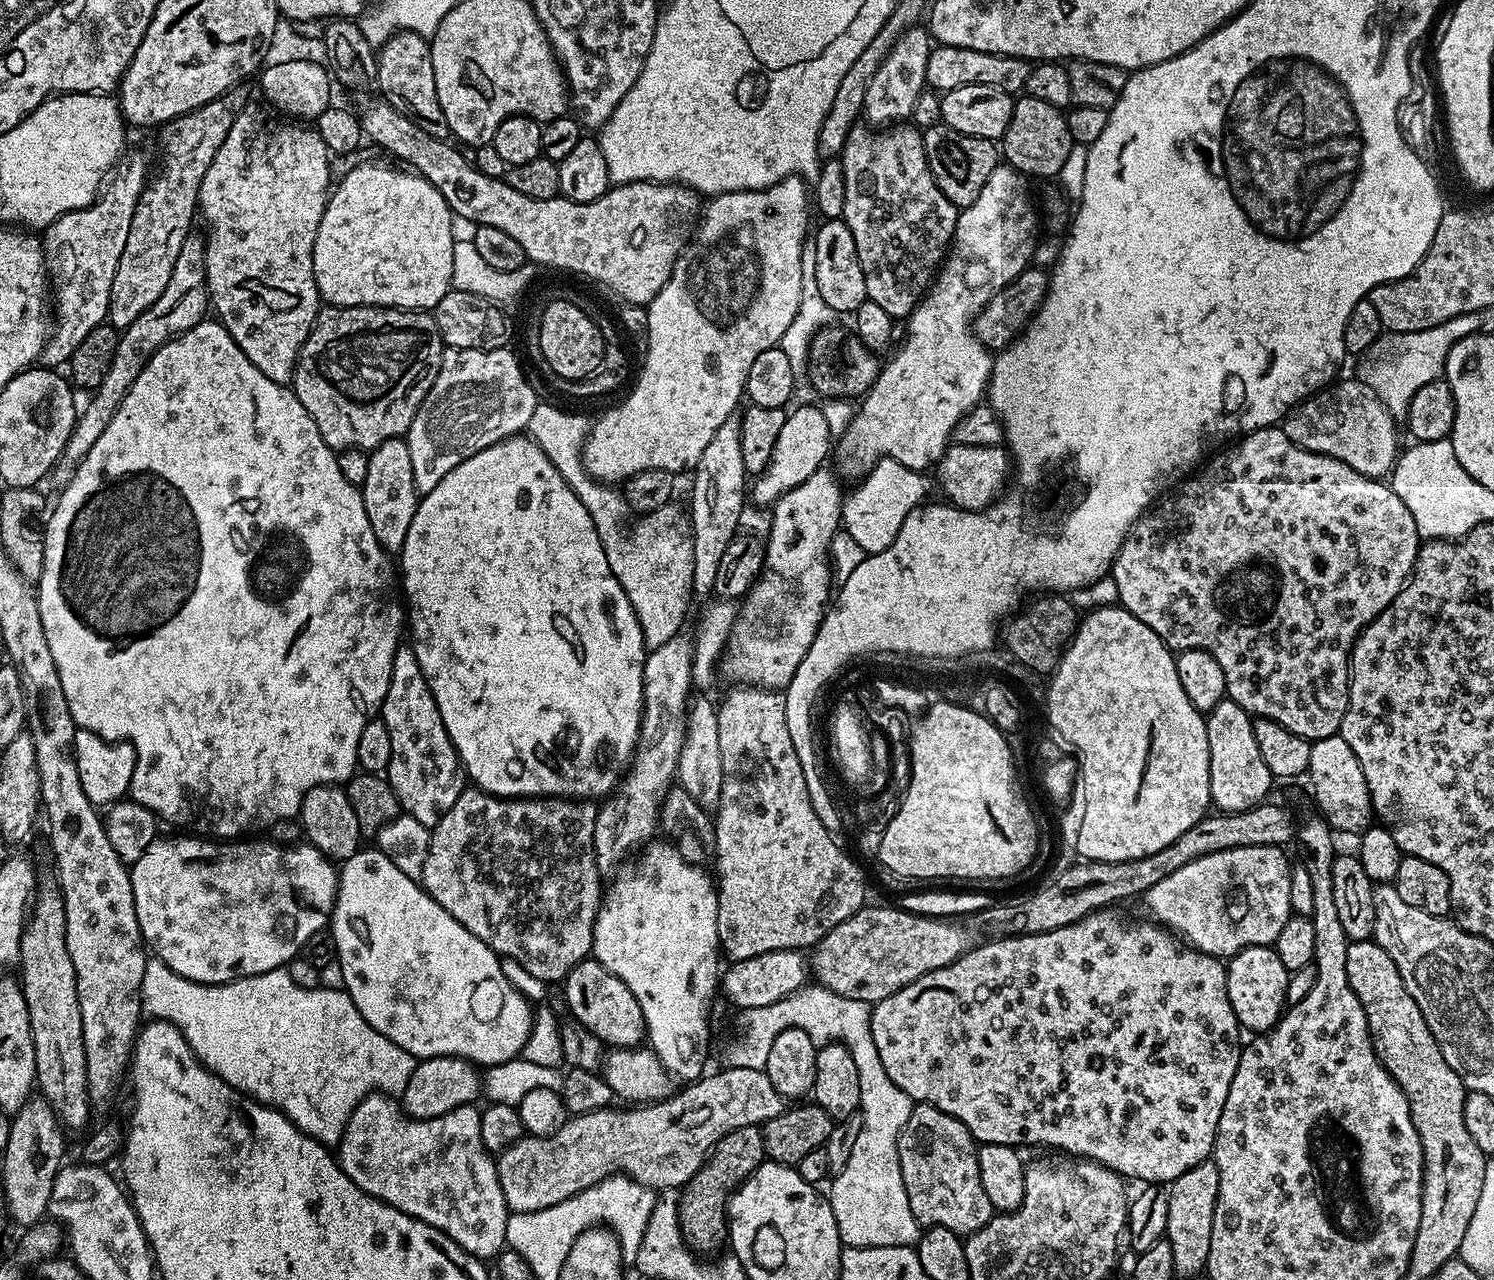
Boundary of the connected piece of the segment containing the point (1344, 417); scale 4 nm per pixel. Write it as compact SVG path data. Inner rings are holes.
M1359 378L1337 379L1303 401L1283 421L1284 432L1298 447L1346 462L1358 474L1384 478L1396 467L1402 443L1396 437L1397 421L1386 410L1374 390Z

